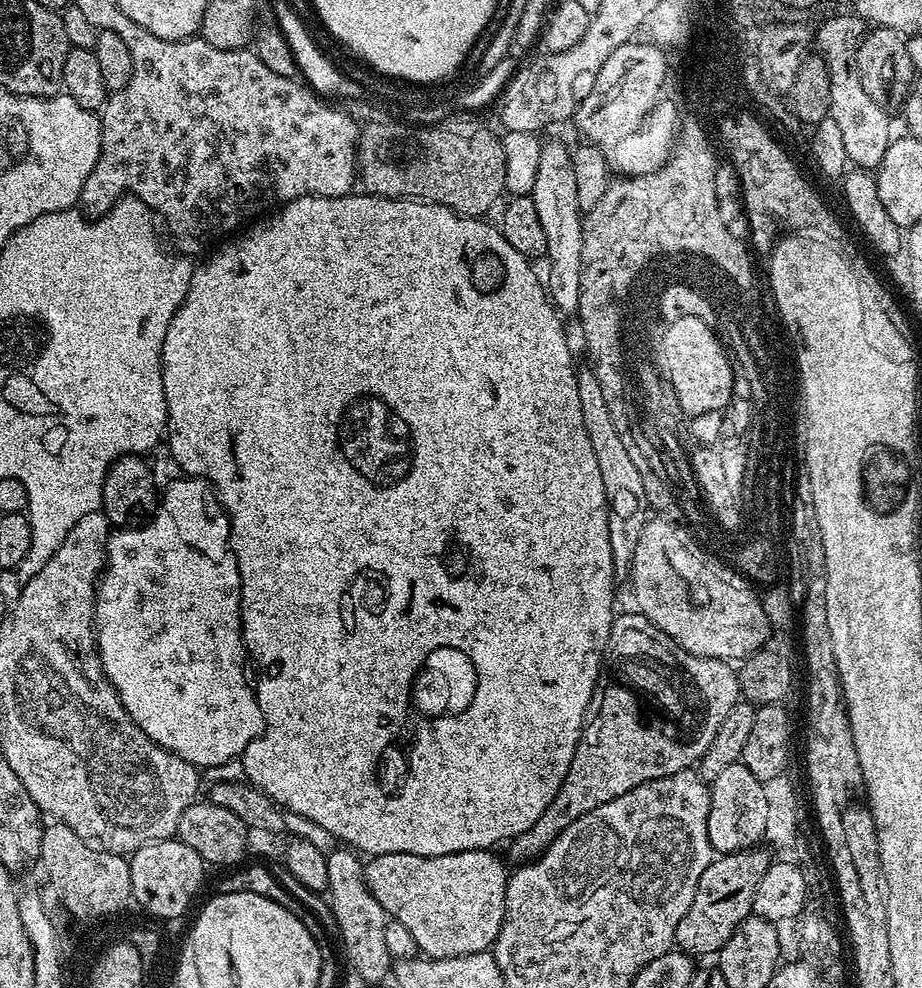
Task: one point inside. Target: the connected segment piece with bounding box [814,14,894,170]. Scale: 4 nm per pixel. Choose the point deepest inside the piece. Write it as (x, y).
(866, 132)

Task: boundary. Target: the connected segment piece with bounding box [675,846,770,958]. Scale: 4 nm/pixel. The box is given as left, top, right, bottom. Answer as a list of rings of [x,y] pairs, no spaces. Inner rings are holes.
[[[757,846],[745,848],[742,852],[725,852],[717,855],[710,866],[702,870],[702,878],[698,878],[698,890],[694,890],[694,902],[690,902],[690,910],[686,910],[682,922],[678,922],[675,947],[679,951],[693,958],[704,956],[707,952],[719,953],[736,927],[753,915],[754,890],[758,890],[758,882],[762,874],[766,874],[770,863],[770,857],[762,849]]]

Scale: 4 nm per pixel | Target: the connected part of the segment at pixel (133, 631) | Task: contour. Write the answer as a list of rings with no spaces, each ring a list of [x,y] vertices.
[[[181,478],[178,482],[170,482],[168,488],[163,489],[162,499],[159,501],[156,513],[152,519],[135,527],[135,528],[121,528],[113,531],[108,538],[108,559],[104,562],[104,570],[100,573],[100,582],[96,585],[96,618],[94,621],[94,649],[100,655],[100,668],[104,671],[104,676],[109,685],[116,689],[116,696],[122,702],[122,706],[130,714],[133,722],[144,731],[151,740],[158,746],[162,746],[166,751],[178,754],[178,758],[182,758],[186,762],[190,762],[198,770],[207,770],[225,764],[231,760],[243,757],[246,746],[250,746],[250,742],[254,742],[254,738],[258,738],[264,733],[264,715],[258,706],[258,698],[256,697],[256,689],[250,683],[250,676],[244,673],[244,660],[246,664],[246,649],[244,646],[244,634],[240,631],[240,575],[238,574],[238,566],[236,559],[232,553],[232,546],[230,543],[230,529],[228,527],[228,517],[223,507],[216,506],[213,510],[208,505],[208,496],[204,493],[206,484],[200,478]]]

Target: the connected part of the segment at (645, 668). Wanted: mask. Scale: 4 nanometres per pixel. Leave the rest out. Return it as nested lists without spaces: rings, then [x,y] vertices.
[[[638,610],[624,612],[612,621],[608,645],[604,647],[604,659],[600,677],[596,679],[590,706],[584,715],[584,728],[570,770],[558,790],[558,794],[546,806],[542,818],[522,835],[511,841],[512,856],[516,862],[531,862],[541,856],[558,838],[566,826],[570,826],[582,814],[598,810],[606,802],[642,786],[648,780],[666,778],[675,772],[691,769],[710,748],[718,728],[732,707],[741,699],[740,678],[737,669],[727,660],[706,658],[690,654],[681,644],[676,644],[654,622],[650,622]]]

